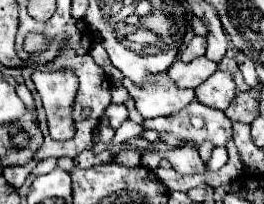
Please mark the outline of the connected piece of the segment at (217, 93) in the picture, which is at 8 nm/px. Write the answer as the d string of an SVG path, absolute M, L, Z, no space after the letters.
M218 70L206 82L202 82L202 86L198 86L194 92L196 100L202 102L204 106L214 106L216 110L224 112L230 106L232 98L236 96L236 86L230 72Z

